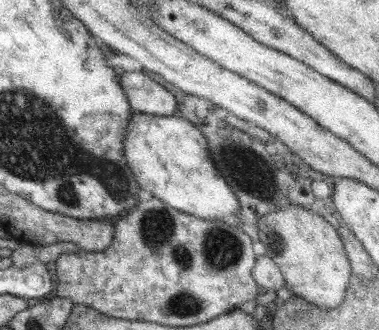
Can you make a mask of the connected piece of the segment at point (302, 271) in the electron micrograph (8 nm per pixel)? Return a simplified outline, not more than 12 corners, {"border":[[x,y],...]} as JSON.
{"border":[[302,206],[257,228],[284,286],[341,304],[352,272],[333,225]]}

